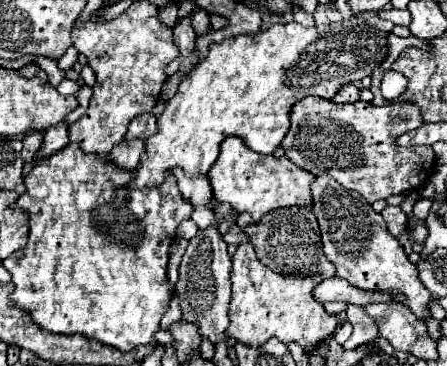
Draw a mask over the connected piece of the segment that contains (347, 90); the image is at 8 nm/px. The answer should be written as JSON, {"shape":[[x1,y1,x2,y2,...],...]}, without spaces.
{"shape":[[355,84,341,86,341,88,339,88,339,92,335,94,333,102,339,102,339,104,343,104,343,102,355,102,355,100,359,100,359,94,357,94,357,92,359,92,359,90,357,90,357,86,355,86]]}

